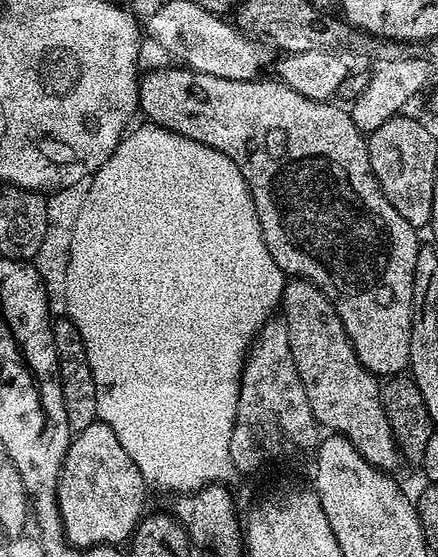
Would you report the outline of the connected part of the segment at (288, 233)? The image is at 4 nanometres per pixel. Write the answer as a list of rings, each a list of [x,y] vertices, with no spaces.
[[[186,67],[177,69],[153,69],[149,74],[140,78],[137,86],[137,103],[139,113],[146,122],[162,125],[173,133],[183,135],[187,139],[195,139],[195,143],[203,143],[231,159],[235,167],[243,175],[243,179],[249,185],[249,193],[253,196],[253,202],[259,215],[259,223],[263,231],[263,239],[267,251],[271,251],[271,259],[279,266],[282,273],[296,275],[301,279],[312,281],[319,291],[333,306],[347,331],[349,341],[353,345],[355,355],[367,372],[381,379],[388,379],[394,375],[401,375],[407,369],[407,338],[409,336],[409,324],[411,323],[411,283],[415,275],[415,255],[419,248],[418,230],[414,229],[410,222],[388,202],[387,195],[380,187],[379,179],[372,171],[371,159],[368,157],[368,140],[366,134],[355,127],[353,118],[348,108],[328,100],[313,101],[309,97],[299,95],[299,91],[289,88],[284,81],[272,79],[254,79],[252,81],[236,81],[235,79],[216,78],[215,75],[197,73]]]

